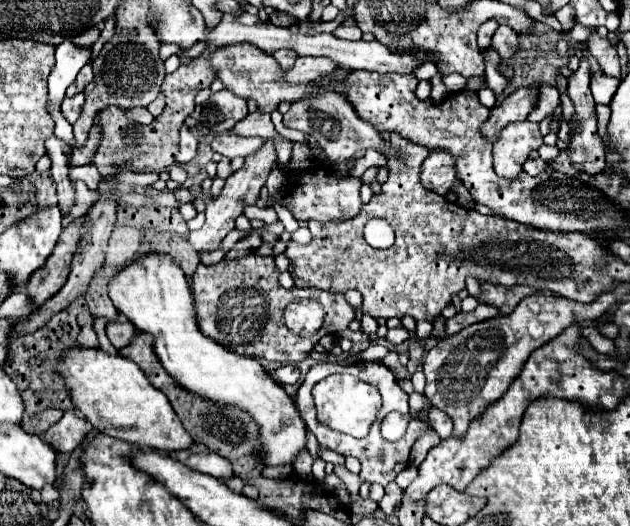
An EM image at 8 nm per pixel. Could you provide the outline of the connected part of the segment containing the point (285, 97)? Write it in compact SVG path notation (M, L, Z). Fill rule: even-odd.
M249 42L217 48L209 56L209 66L215 70L217 78L225 84L225 88L229 92L233 92L235 96L241 96L241 98L255 100L259 112L273 112L273 110L277 110L277 106L281 102L293 102L293 100L305 98L317 90L315 84L295 84L295 86L281 84L281 80L277 80L277 76L281 76L283 68L269 54L265 54L263 50L255 48Z

